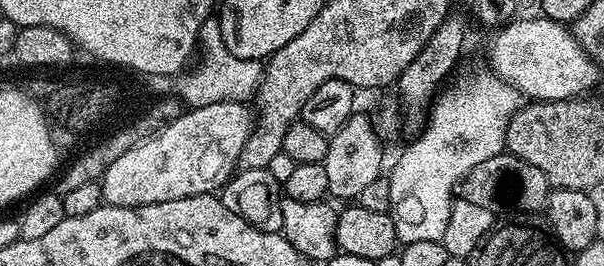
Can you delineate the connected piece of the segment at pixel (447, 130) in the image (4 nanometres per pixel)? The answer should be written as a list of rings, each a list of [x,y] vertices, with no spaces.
[[[484,72],[471,74],[468,78],[457,78],[442,91],[443,96],[441,94],[438,101],[430,107],[431,119],[427,122],[427,131],[412,146],[404,148],[403,155],[389,171],[389,213],[397,228],[400,243],[406,244],[413,240],[443,241],[445,224],[449,224],[453,195],[459,183],[473,168],[477,168],[477,164],[485,164],[485,160],[493,160],[493,156],[504,153],[509,120],[513,120],[521,105],[519,91],[495,74]]]

